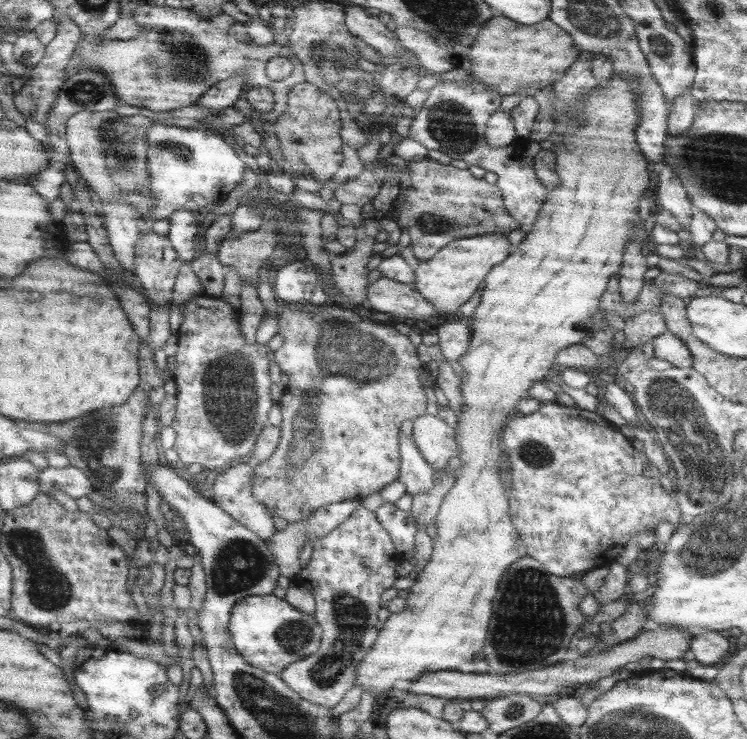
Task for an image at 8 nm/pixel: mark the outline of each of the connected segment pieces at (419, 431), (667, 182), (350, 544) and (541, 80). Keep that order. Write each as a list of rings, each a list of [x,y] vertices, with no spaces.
[[[423,413],[414,418],[410,437],[433,472],[448,470],[449,458],[459,456],[454,425],[451,421],[440,419],[438,415]]]
[[[663,163],[663,167],[657,175],[657,193],[656,193],[656,204],[659,209],[667,211],[677,222],[679,222],[679,226],[681,226],[681,230],[685,230],[687,234],[690,232],[687,230],[689,228],[689,220],[691,220],[691,206],[690,200],[687,198],[687,194],[683,186],[681,186],[681,182],[679,178],[676,178],[675,174],[673,174],[671,168],[667,166],[667,164]]]
[[[360,504],[351,511],[345,521],[338,524],[326,536],[313,541],[309,547],[309,561],[304,568],[300,567],[297,576],[309,584],[309,592],[314,598],[313,618],[321,630],[319,647],[313,654],[291,662],[277,674],[283,680],[283,684],[289,690],[293,690],[299,698],[315,706],[330,709],[355,684],[355,670],[378,633],[375,624],[380,608],[379,594],[385,588],[393,586],[395,578],[398,577],[395,566],[398,568],[399,562],[399,556],[395,555],[395,548],[384,528],[381,528],[381,524],[375,520],[375,514]]]
[[[497,16],[481,26],[462,63],[477,84],[487,86],[500,95],[529,97],[536,90],[561,78],[565,69],[577,60],[579,50],[572,43],[571,36],[550,20],[521,26],[503,16]]]

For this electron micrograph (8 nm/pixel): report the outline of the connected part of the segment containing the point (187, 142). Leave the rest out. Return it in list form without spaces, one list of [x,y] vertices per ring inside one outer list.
[[[154,122],[145,130],[145,143],[148,143],[148,150],[145,150],[145,166],[149,175],[149,191],[158,203],[169,202],[189,212],[207,211],[214,204],[219,204],[243,180],[243,170],[246,166],[243,163],[243,155],[227,136],[213,130],[203,127],[195,129],[168,126]]]

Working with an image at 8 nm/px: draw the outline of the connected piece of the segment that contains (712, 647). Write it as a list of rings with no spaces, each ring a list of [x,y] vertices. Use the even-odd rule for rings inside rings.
[[[717,631],[691,635],[691,643],[689,643],[689,650],[699,664],[715,664],[723,658],[728,648],[729,643]]]

